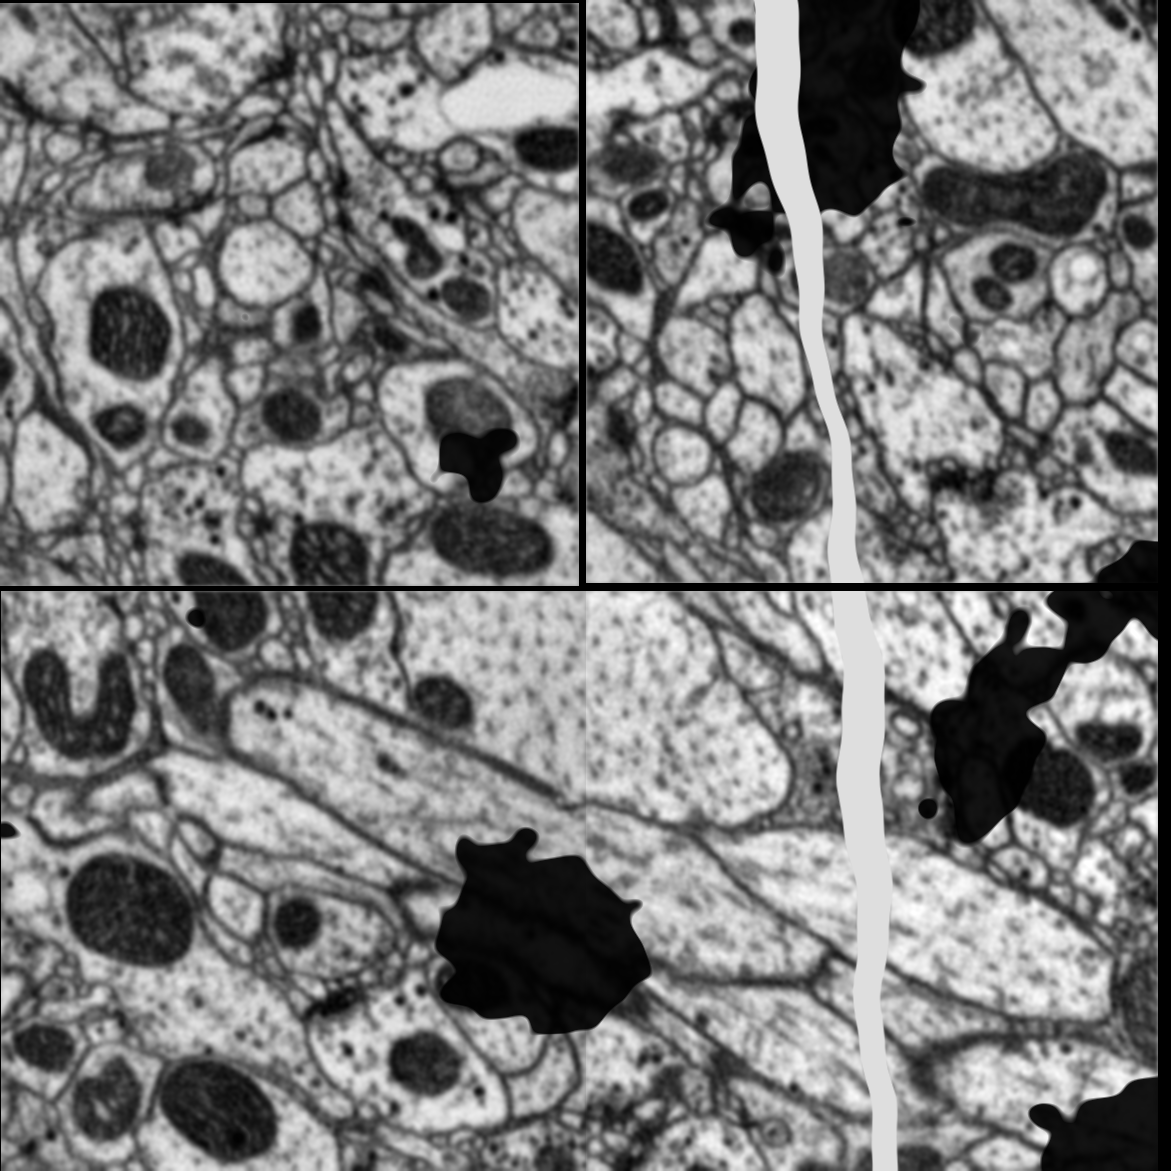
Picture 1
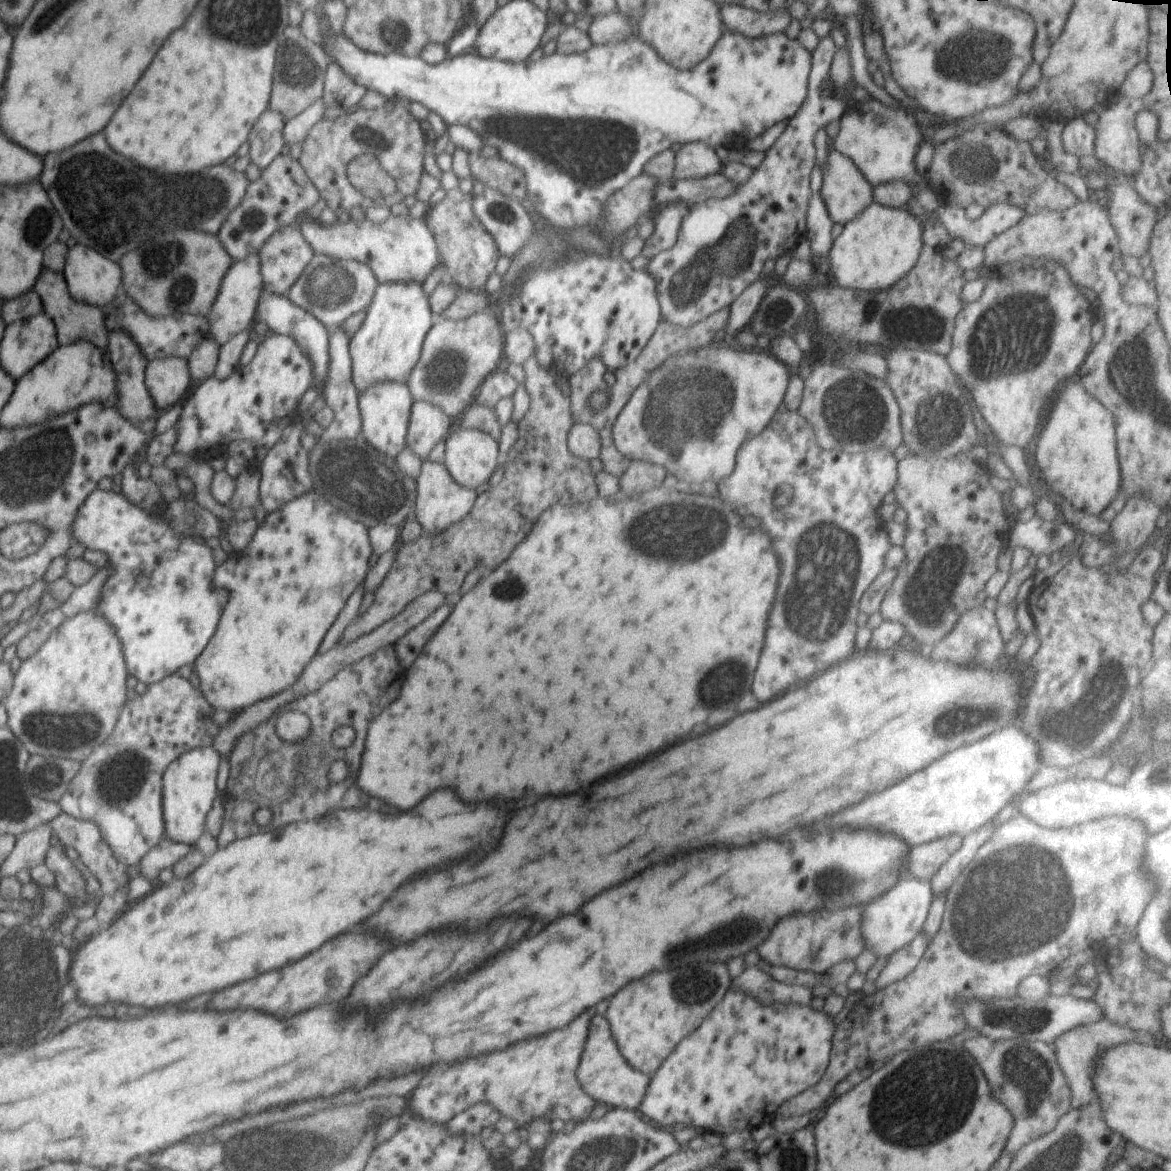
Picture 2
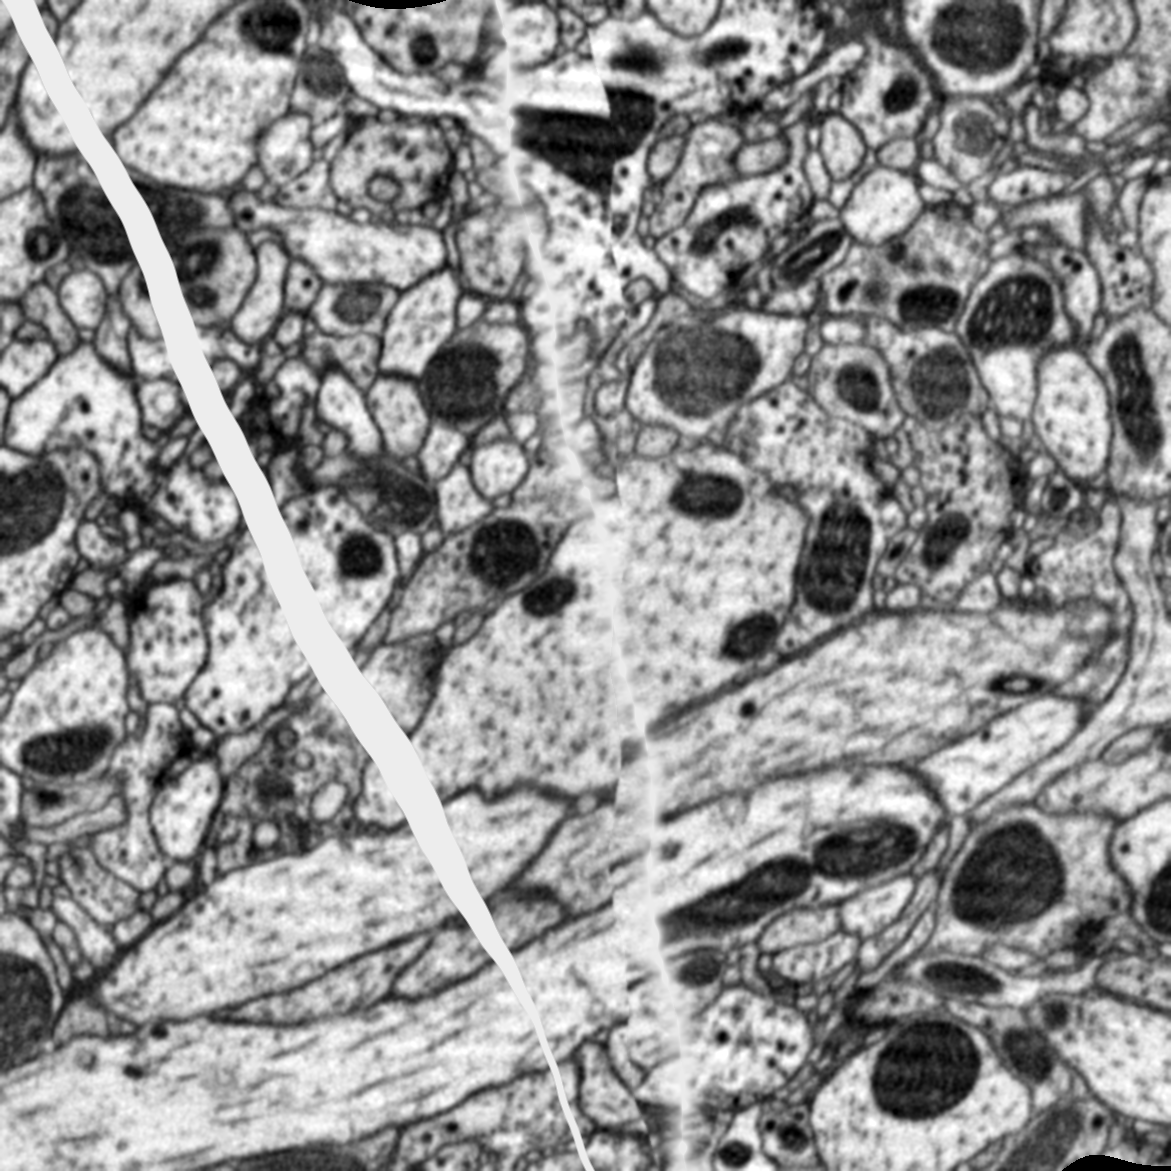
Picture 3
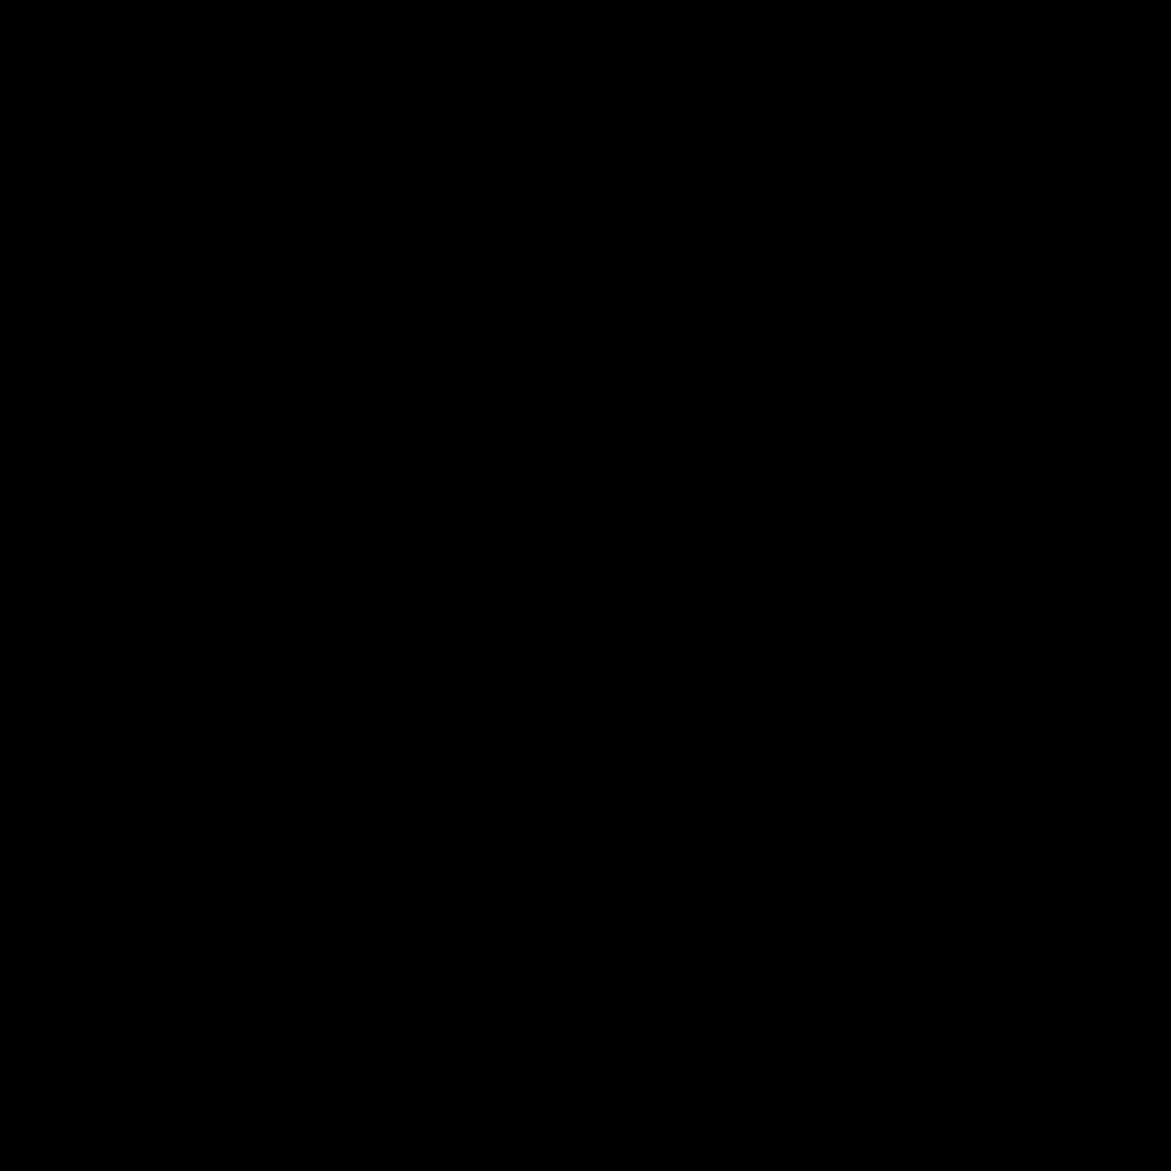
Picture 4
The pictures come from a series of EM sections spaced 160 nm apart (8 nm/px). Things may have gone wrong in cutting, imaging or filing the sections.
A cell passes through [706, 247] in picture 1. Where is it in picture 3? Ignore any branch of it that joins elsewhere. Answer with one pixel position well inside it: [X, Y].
[340, 253]

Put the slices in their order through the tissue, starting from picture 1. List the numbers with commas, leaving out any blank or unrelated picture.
1, 2, 3

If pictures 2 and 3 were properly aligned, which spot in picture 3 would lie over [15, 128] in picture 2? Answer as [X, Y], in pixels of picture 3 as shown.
[6, 157]

